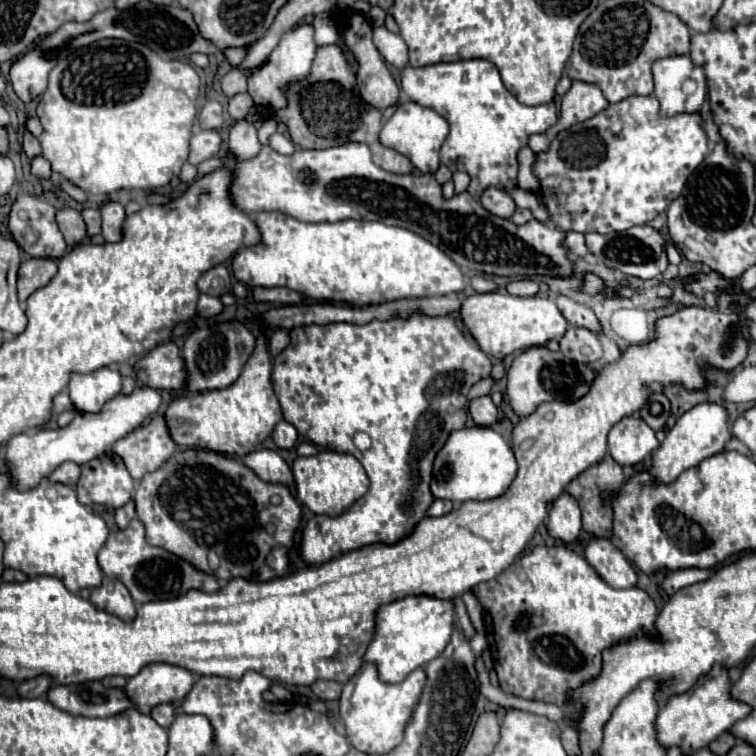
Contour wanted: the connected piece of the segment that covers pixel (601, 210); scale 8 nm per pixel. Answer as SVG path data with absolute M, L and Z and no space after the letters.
M653 94L631 96L623 102L611 104L591 120L559 132L549 150L537 154L535 174L541 180L539 198L545 200L553 224L561 230L575 230L583 234L591 230L603 234L627 230L631 226L647 224L667 210L669 202L681 194L687 178L703 162L707 152L707 134L701 128L699 112L661 116L659 100Z

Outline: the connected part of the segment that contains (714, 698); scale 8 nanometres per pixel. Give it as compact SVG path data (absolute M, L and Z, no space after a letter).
M715 664L715 668L697 680L693 688L689 688L683 694L671 696L667 704L659 712L657 728L659 728L659 740L665 748L671 746L683 746L687 754L709 746L719 734L731 730L731 726L747 716L751 712L751 706L745 702L739 702L731 696L731 682L729 682L729 668L723 664Z

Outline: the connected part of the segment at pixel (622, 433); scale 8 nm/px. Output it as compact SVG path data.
M625 416L609 432L609 454L621 466L645 462L657 446L655 432L639 416Z

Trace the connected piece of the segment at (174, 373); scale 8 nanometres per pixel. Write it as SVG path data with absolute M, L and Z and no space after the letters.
M167 340L137 360L135 372L143 384L157 390L183 390L187 382L185 360L179 346Z

